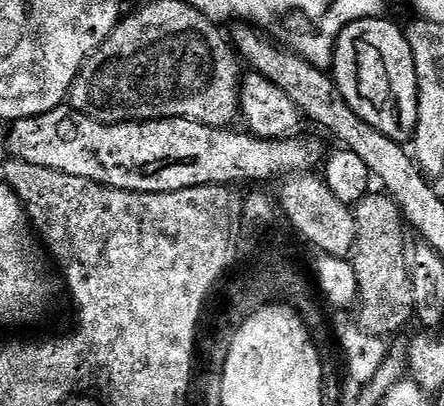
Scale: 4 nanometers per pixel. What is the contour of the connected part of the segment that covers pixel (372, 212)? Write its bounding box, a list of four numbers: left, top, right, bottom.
[353,193,417,336]

